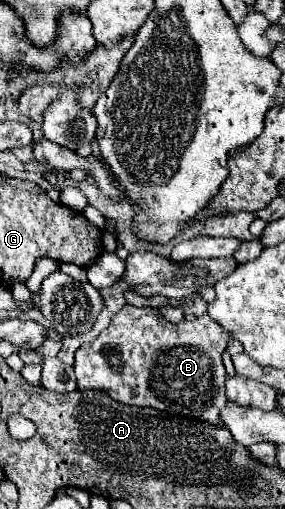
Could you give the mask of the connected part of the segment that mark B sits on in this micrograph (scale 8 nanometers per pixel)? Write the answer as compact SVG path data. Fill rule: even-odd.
M124 306L110 322L110 326L92 342L76 350L74 372L78 380L78 390L102 390L112 400L130 406L148 406L162 412L180 412L186 418L198 418L210 426L224 426L220 410L226 406L226 370L222 364L224 348L230 340L228 332L222 332L214 320L206 314L190 322L172 324L162 320L154 308Z

